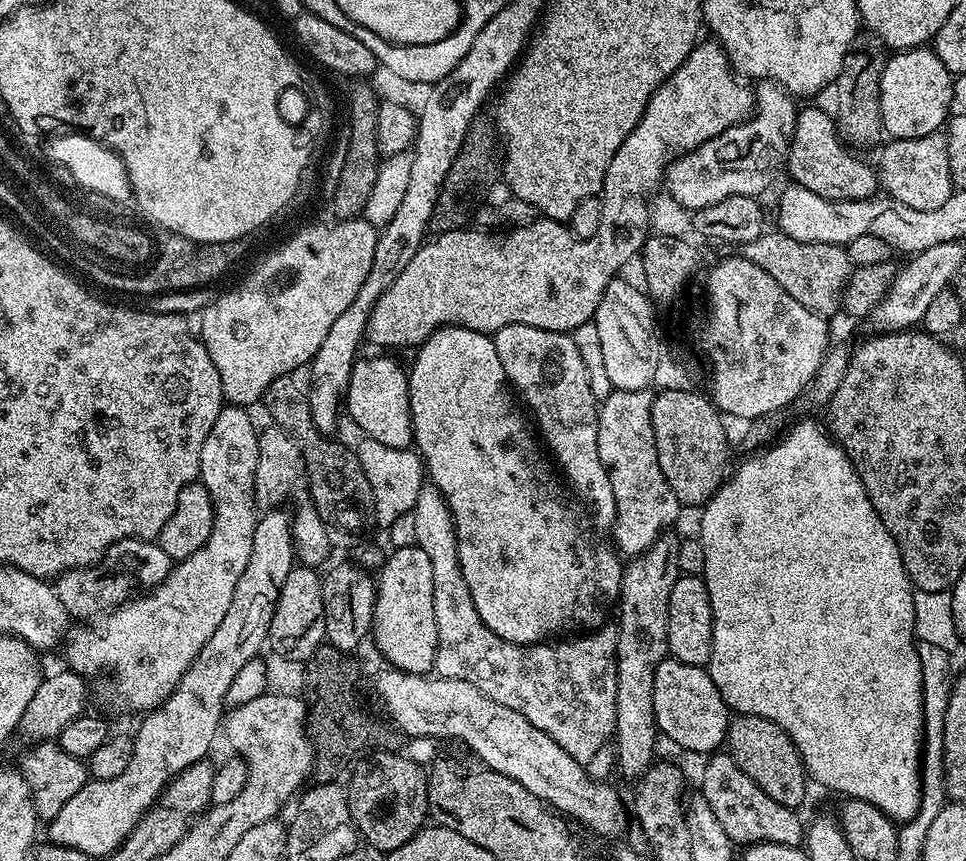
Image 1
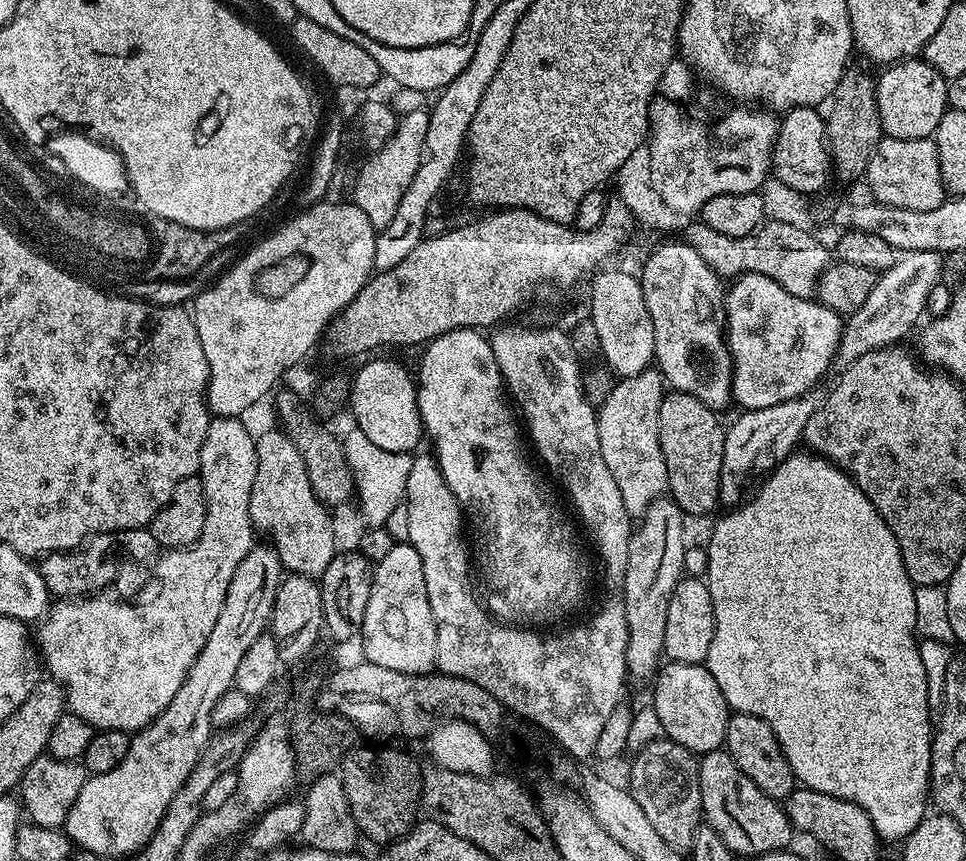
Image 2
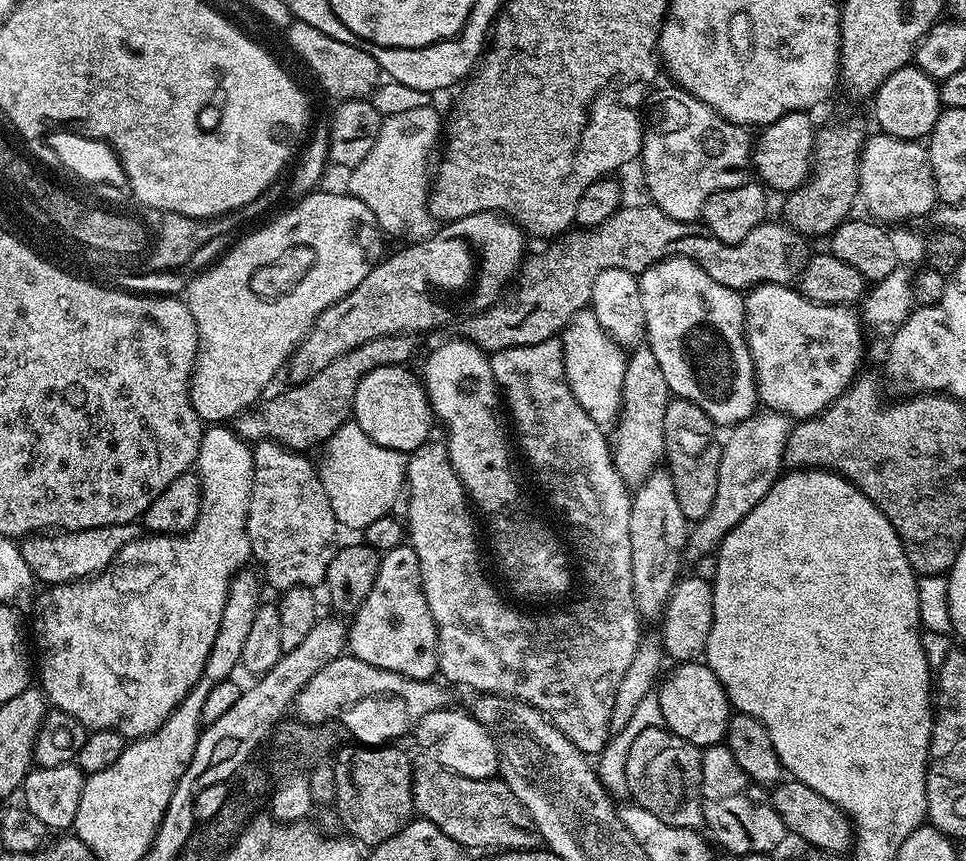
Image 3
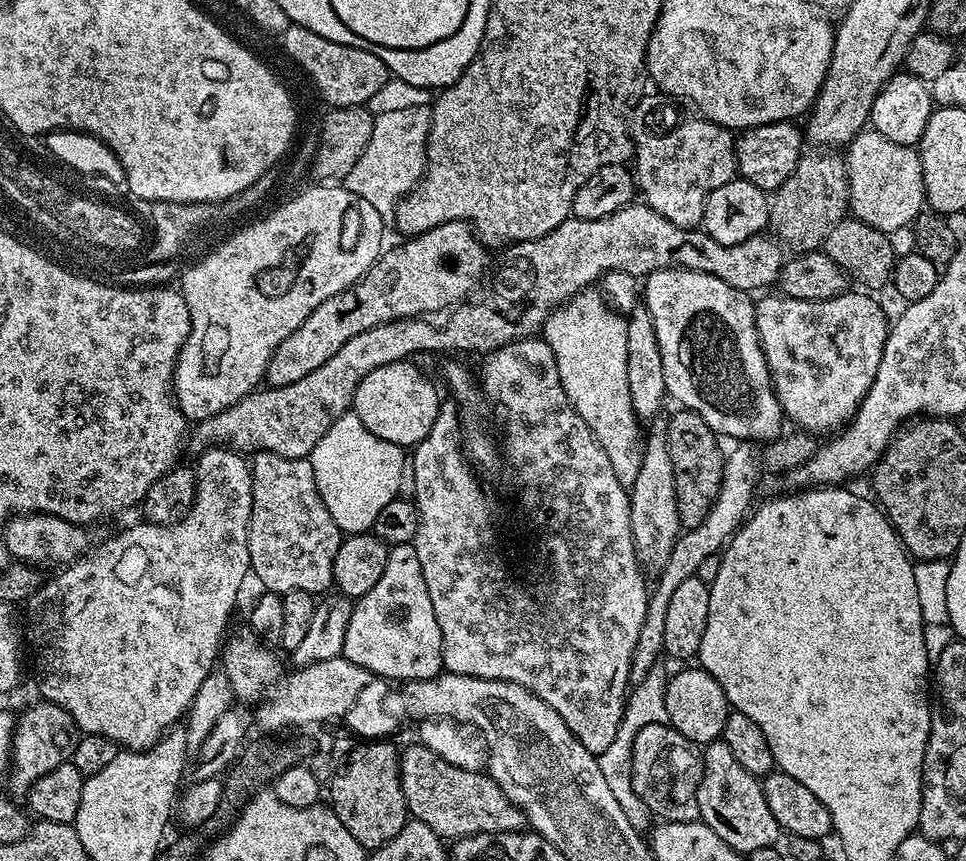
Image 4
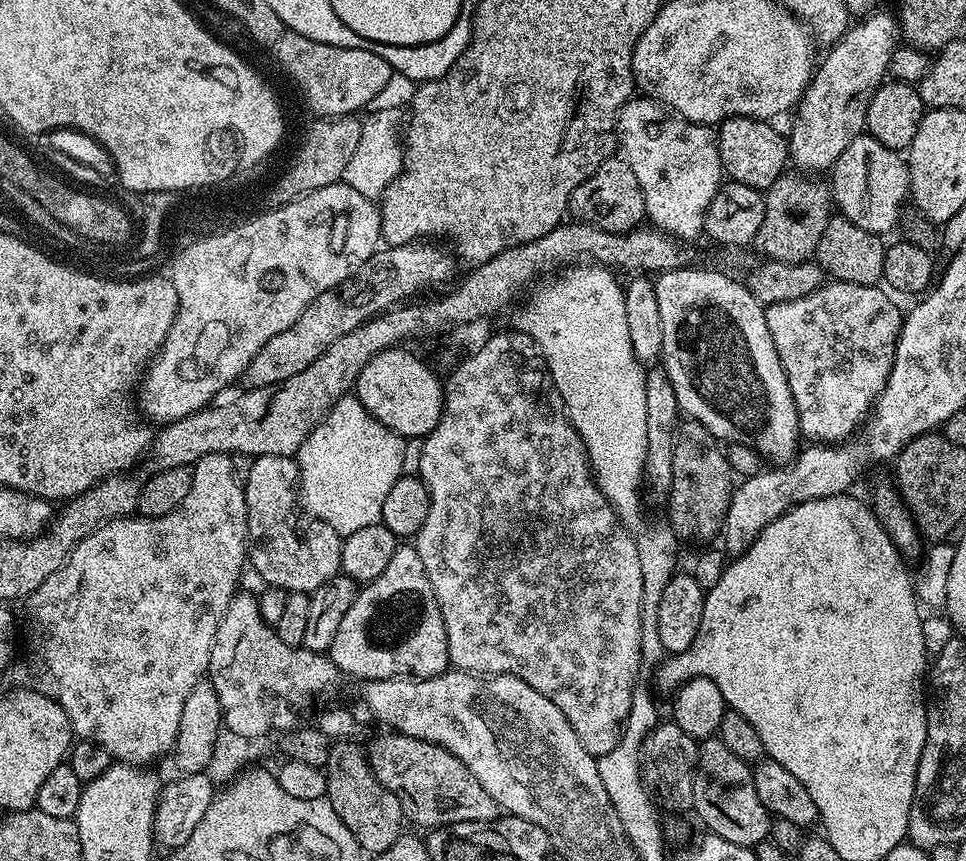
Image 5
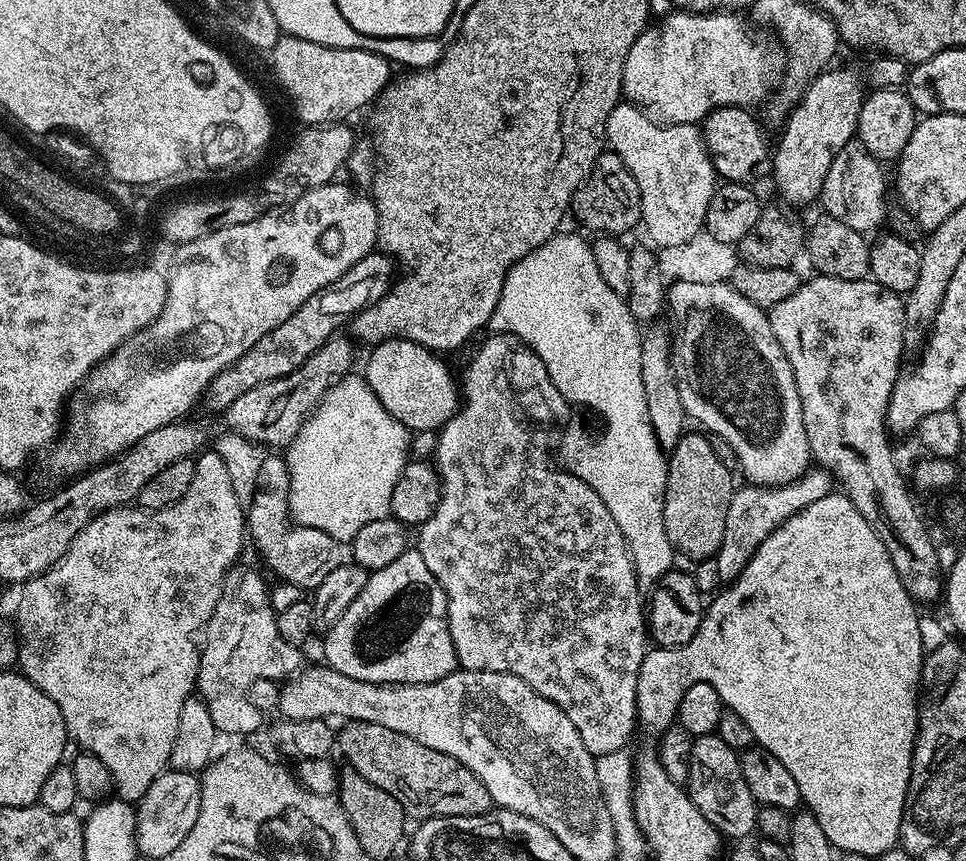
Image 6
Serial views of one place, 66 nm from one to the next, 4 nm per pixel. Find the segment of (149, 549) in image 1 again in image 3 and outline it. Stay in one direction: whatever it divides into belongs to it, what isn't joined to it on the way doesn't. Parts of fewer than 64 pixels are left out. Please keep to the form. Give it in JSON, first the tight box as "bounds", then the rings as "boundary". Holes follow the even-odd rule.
{"bounds":[18,522,142,585],"boundary":[[[133,522],[128,524],[98,526],[94,529],[78,529],[76,531],[52,530],[47,534],[33,534],[23,537],[19,541],[18,547],[22,558],[26,562],[26,566],[32,571],[33,577],[39,583],[41,580],[41,585],[71,584],[73,580],[87,580],[109,567],[119,557],[120,552],[127,544],[140,539],[142,529],[139,526],[139,523]]]}

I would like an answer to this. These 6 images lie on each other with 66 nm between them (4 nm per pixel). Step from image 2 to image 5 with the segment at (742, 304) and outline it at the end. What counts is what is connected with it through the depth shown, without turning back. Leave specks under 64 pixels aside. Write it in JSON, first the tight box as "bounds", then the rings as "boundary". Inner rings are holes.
{"bounds":[766,280,902,444],"boundary":[[[837,280],[821,284],[816,292],[806,294],[806,298],[798,298],[794,302],[778,302],[777,304],[767,305],[766,326],[770,326],[770,338],[774,338],[774,346],[778,350],[778,358],[786,370],[790,394],[794,398],[794,406],[798,410],[800,434],[805,441],[817,444],[839,444],[849,439],[867,421],[872,411],[872,405],[876,403],[876,399],[880,397],[882,390],[886,386],[886,378],[890,378],[890,370],[896,353],[896,343],[900,337],[900,329],[902,327],[902,311],[900,312],[899,306],[891,298],[893,299],[883,287],[874,284],[858,286],[857,284]]]}

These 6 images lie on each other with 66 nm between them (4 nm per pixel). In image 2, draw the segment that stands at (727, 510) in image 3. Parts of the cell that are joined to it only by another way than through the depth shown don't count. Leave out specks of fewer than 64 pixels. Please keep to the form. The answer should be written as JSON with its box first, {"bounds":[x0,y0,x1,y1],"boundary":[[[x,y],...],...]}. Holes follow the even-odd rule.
{"bounds":[719,390,824,507],"boundary":[[[813,390],[790,402],[778,402],[778,406],[749,408],[741,411],[732,425],[727,425],[719,478],[719,498],[723,507],[735,507],[743,499],[743,492],[754,474],[767,475],[795,451],[806,430],[806,422],[810,422],[810,414],[822,407],[824,397],[823,391]]]}

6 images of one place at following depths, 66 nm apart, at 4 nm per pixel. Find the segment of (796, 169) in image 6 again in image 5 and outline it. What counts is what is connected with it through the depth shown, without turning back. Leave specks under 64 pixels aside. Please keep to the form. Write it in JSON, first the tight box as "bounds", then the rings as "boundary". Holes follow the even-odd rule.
{"bounds":[787,10,901,174],"boundary":[[[885,10],[869,12],[867,16],[857,19],[845,32],[837,44],[831,45],[828,52],[823,53],[822,59],[817,63],[812,81],[806,86],[799,104],[794,109],[792,132],[787,133],[788,154],[791,163],[804,174],[824,174],[835,164],[836,159],[854,142],[854,138],[865,131],[868,122],[868,111],[874,94],[885,83],[888,76],[888,63],[898,45],[901,43],[900,25],[897,17]]]}

